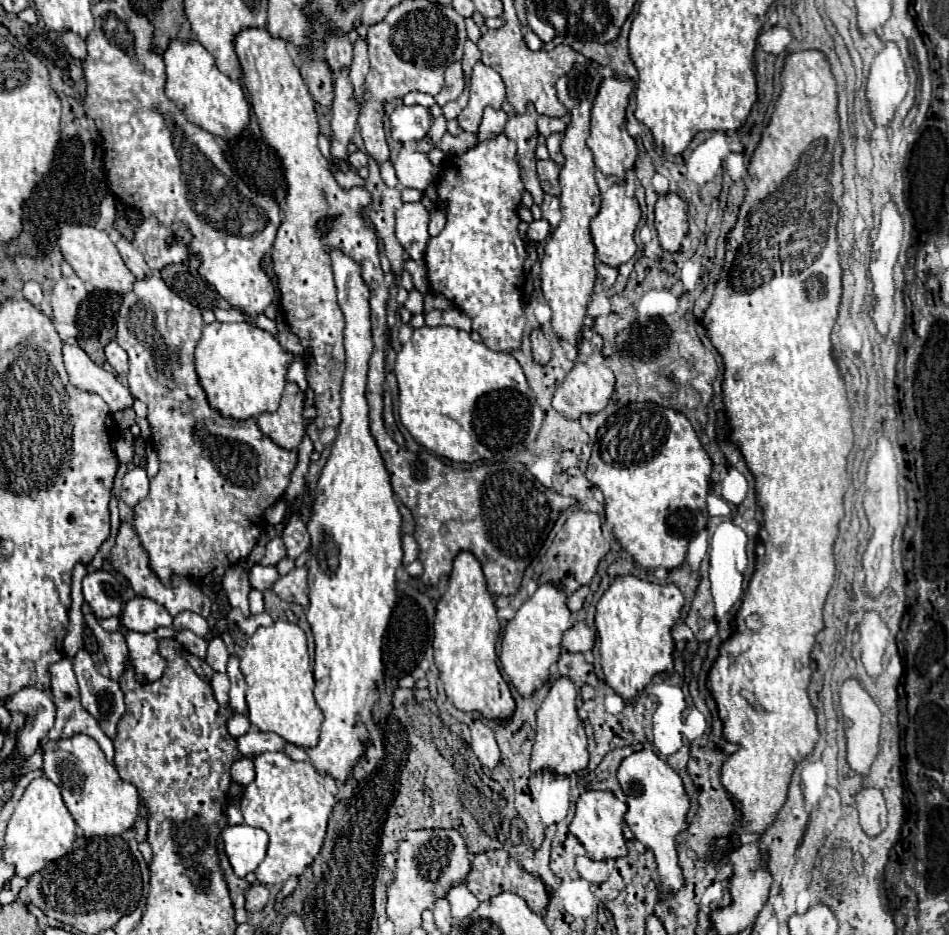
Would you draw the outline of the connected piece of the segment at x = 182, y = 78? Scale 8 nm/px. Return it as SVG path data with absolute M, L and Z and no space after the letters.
M171 40L163 54L165 60L165 94L183 110L183 114L203 130L221 138L235 138L249 124L249 104L245 94L241 96L239 82L231 80L215 66L215 58L197 42Z

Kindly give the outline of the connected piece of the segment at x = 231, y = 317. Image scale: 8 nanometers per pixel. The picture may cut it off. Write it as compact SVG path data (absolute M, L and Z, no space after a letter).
M231 308L231 310L215 310L215 318L217 318L217 322L241 322L241 320L247 320L247 316L241 314L235 308Z

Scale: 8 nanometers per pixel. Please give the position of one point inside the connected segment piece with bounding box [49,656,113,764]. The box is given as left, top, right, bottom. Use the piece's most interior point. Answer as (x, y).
(71, 718)

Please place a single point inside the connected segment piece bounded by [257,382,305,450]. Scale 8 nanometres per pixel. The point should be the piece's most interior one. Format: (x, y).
(285, 427)

